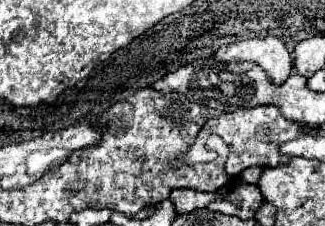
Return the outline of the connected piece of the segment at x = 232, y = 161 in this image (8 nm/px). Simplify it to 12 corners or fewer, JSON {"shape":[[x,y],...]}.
{"shape":[[277,107],[223,113],[203,127],[227,127],[227,175],[277,167],[279,145],[303,135]]}

